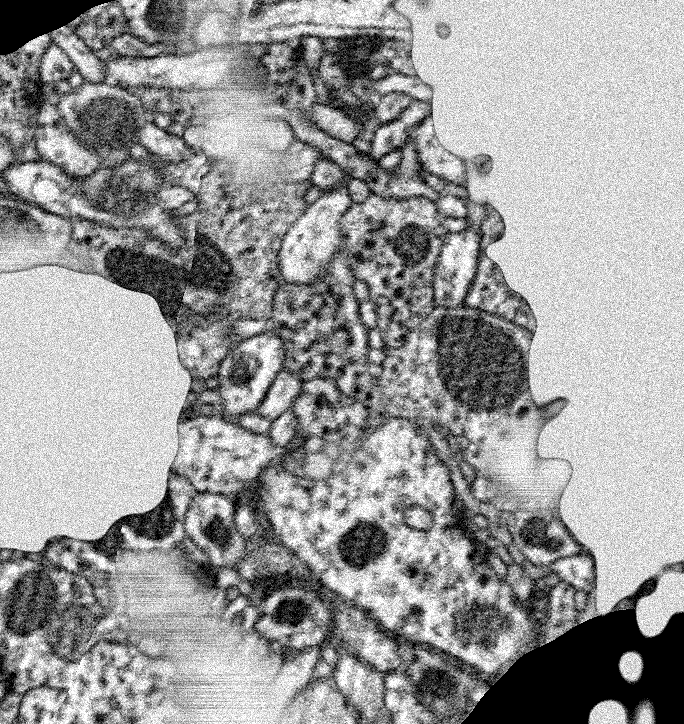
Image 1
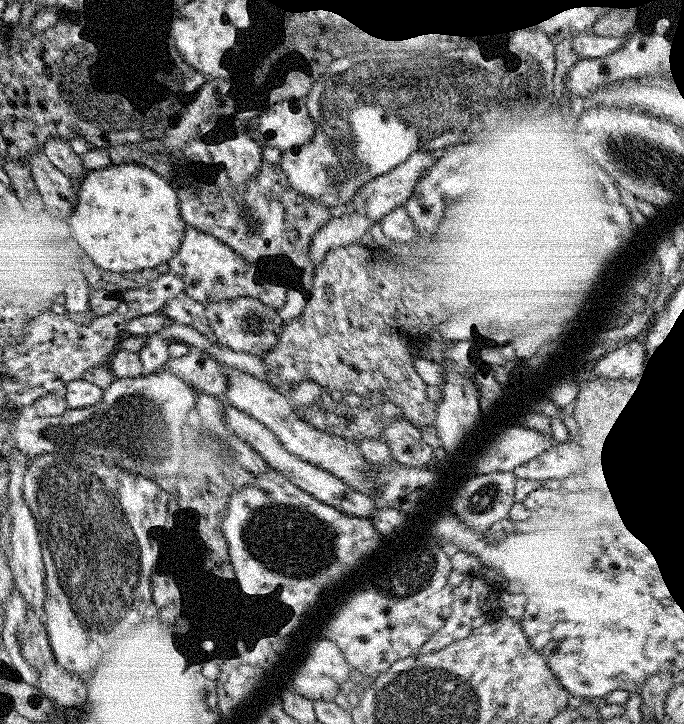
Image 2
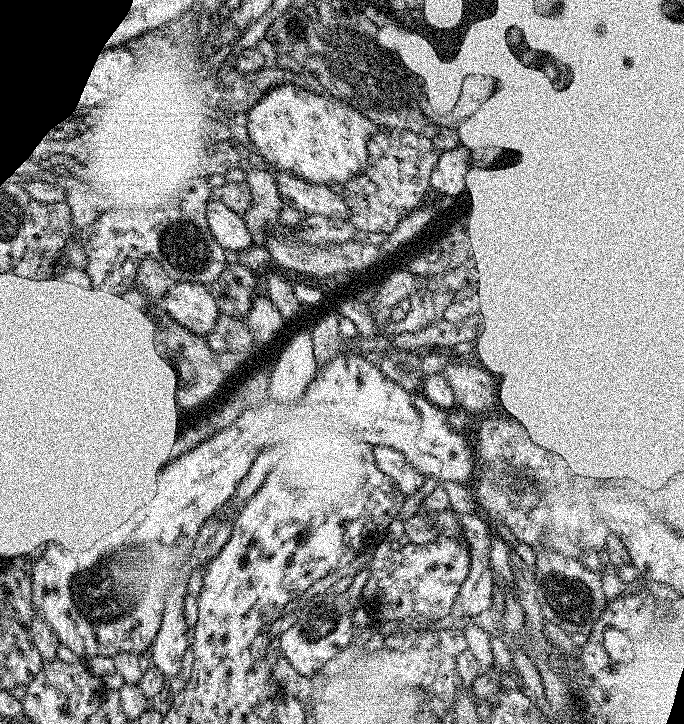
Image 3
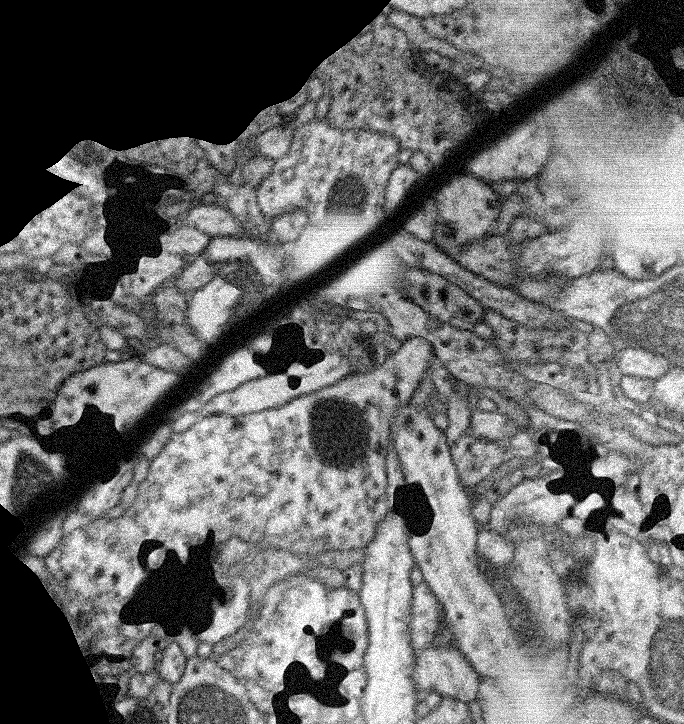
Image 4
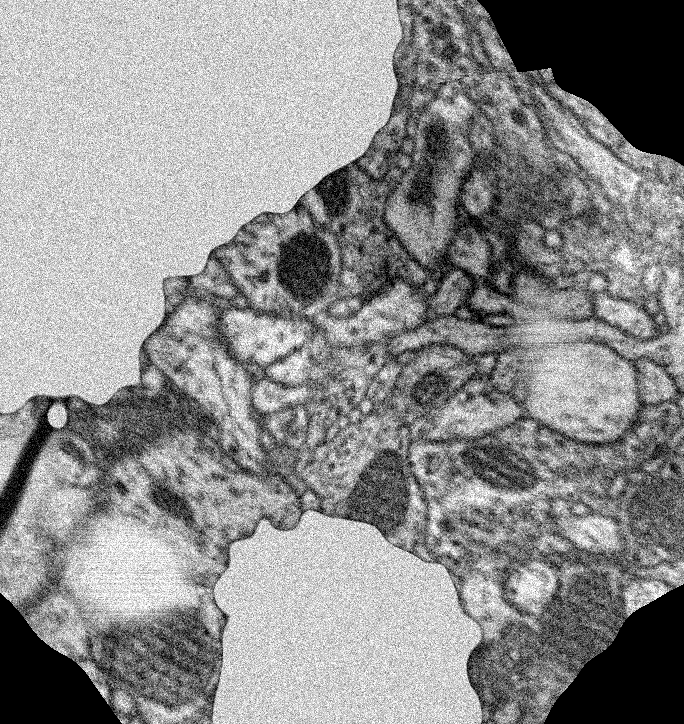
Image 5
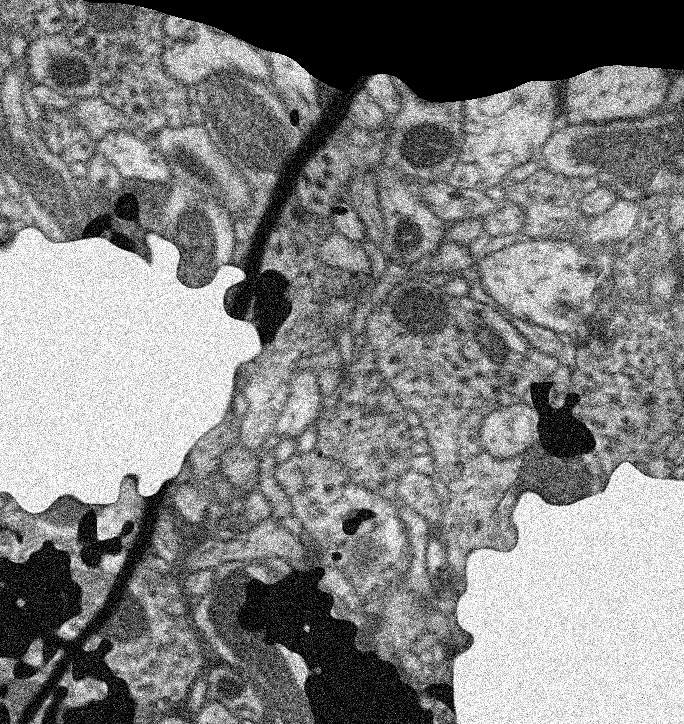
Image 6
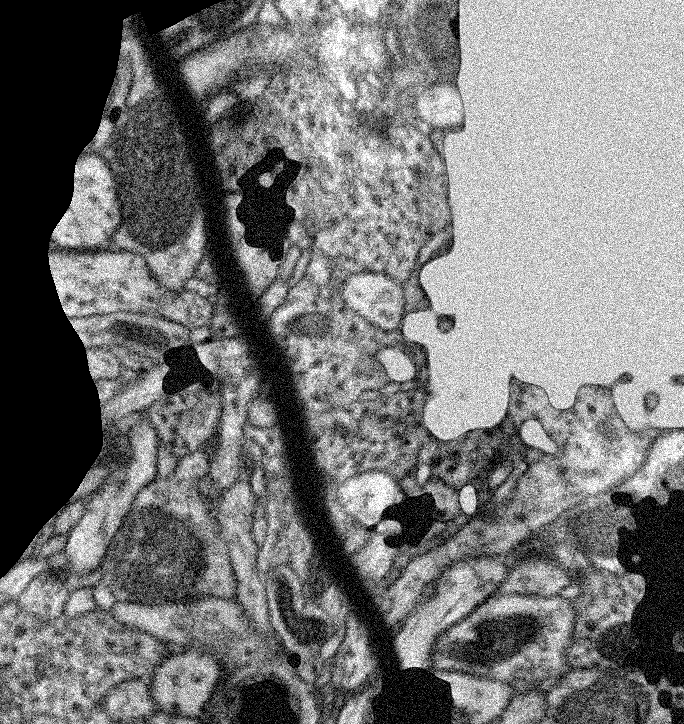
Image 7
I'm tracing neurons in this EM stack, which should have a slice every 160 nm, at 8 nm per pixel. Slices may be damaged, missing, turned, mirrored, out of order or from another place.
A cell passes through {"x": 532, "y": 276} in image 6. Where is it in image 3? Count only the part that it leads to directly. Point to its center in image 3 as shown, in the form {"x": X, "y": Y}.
{"x": 310, "y": 134}

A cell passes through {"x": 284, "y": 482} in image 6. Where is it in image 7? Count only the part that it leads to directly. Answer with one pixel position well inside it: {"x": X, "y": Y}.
{"x": 469, "y": 443}

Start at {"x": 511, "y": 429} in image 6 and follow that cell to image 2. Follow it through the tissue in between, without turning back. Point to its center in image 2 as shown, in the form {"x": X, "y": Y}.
{"x": 211, "y": 271}

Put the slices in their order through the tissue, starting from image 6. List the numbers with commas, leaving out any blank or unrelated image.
6, 7, 1, 5, 2, 4, 3

